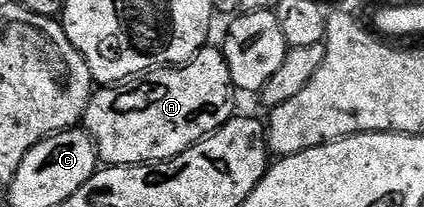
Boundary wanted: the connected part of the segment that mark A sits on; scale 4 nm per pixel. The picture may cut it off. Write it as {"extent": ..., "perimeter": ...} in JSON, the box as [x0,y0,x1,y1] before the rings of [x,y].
{"extent":[84,45,235,167],"perimeter":[[[206,45],[195,58],[184,65],[162,65],[148,75],[142,73],[116,85],[101,85],[85,107],[84,130],[89,132],[97,146],[97,157],[102,164],[118,167],[136,163],[158,163],[183,153],[212,131],[222,127],[231,118],[229,106],[233,103],[235,88],[227,69],[224,50]]]}

